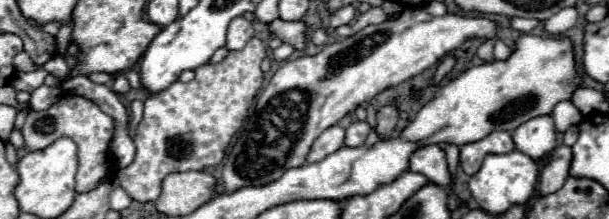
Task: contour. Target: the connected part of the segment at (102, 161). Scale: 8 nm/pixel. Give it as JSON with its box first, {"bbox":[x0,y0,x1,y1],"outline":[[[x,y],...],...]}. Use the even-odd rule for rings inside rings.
{"bbox":[23,94,115,194],"outline":[[[67,94],[61,96],[59,102],[53,104],[49,110],[31,112],[23,126],[23,136],[25,136],[25,146],[29,150],[43,150],[49,144],[53,144],[57,138],[65,138],[65,136],[77,144],[77,152],[79,152],[79,172],[77,172],[77,186],[75,186],[77,194],[95,190],[103,178],[111,176],[107,150],[115,136],[115,120],[87,98]]]}

